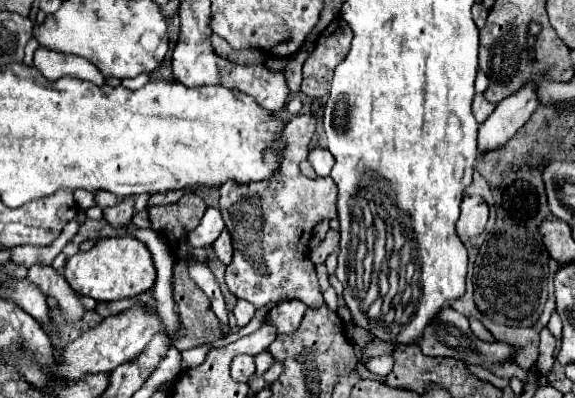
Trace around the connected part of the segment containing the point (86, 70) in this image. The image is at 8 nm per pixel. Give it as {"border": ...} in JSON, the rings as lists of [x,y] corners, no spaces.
{"border":[[[38,47],[34,53],[34,67],[48,79],[60,79],[60,77],[76,77],[82,81],[90,81],[94,85],[102,85],[104,77],[102,73],[84,57],[76,57],[76,55],[64,55],[46,47]]]}

